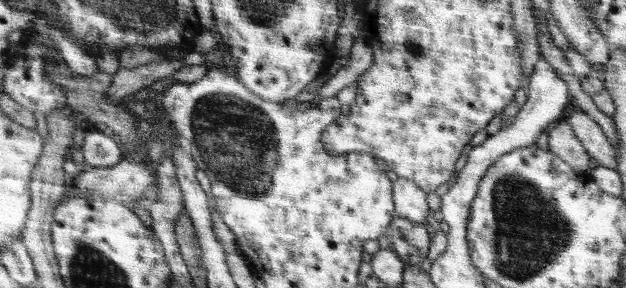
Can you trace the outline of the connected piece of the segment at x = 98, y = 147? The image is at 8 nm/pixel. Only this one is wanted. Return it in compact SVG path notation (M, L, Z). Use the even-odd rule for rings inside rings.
M100 130L88 131L80 148L87 167L106 168L119 163L124 154L115 137Z

